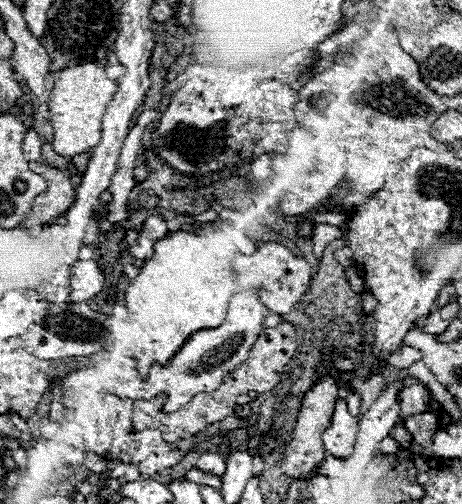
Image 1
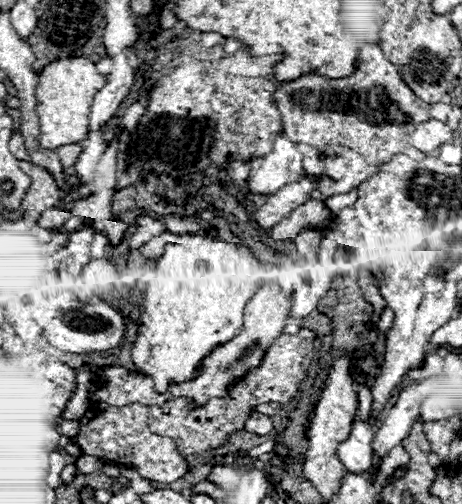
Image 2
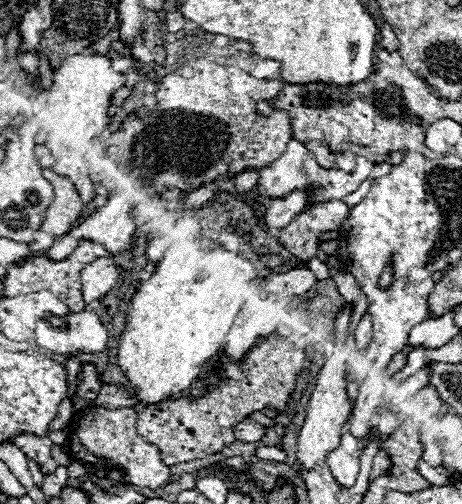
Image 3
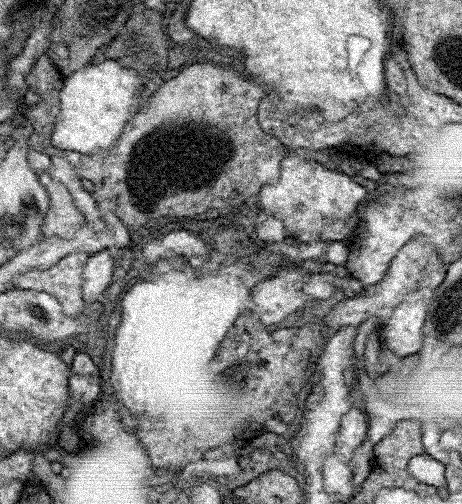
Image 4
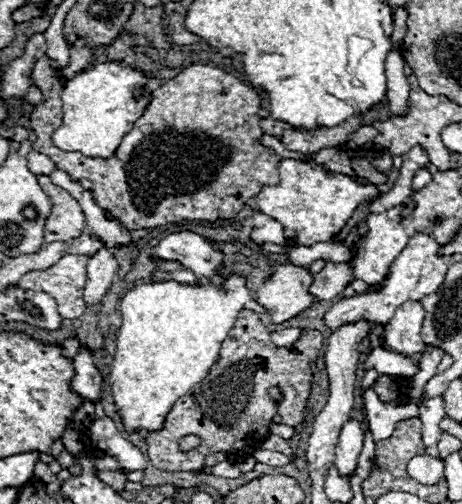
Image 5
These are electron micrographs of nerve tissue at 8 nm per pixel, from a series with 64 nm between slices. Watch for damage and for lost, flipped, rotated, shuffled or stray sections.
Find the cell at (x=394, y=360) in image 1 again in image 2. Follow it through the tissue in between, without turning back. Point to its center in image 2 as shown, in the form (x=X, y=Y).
(x=432, y=365)

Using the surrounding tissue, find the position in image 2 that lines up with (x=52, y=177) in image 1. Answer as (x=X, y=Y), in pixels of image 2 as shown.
(x=38, y=171)

